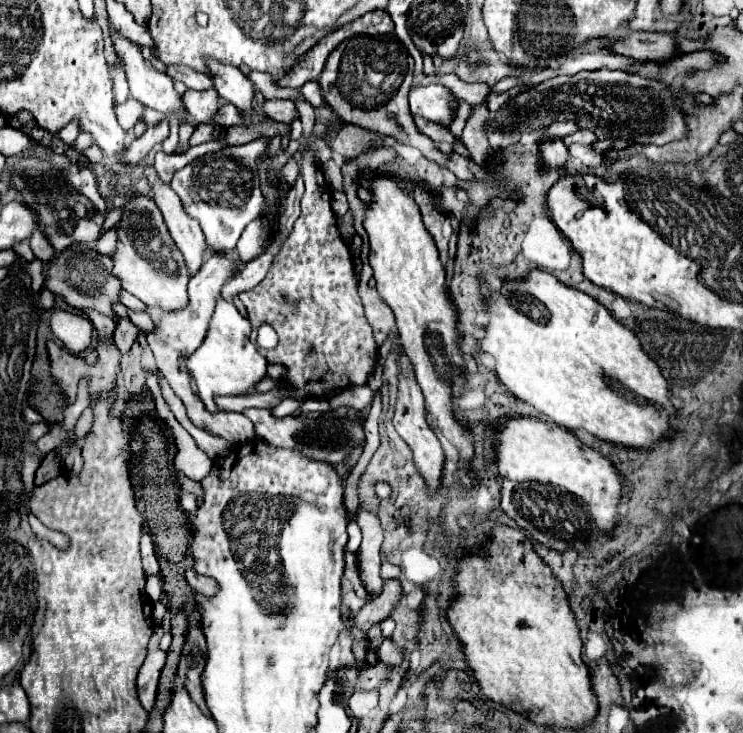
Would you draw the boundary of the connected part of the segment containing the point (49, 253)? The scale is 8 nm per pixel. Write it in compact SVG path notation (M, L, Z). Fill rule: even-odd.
M33 232L33 236L31 236L31 250L33 250L35 258L41 260L41 262L49 262L55 256L53 248L49 248L49 242L41 236L41 232Z

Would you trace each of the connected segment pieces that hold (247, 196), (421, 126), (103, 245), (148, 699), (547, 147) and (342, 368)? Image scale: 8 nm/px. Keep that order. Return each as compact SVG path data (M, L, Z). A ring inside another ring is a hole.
M249 142L243 146L233 146L217 154L207 154L183 170L175 172L171 180L171 188L181 196L185 210L199 220L205 244L211 254L227 254L235 250L235 244L245 230L245 226L259 218L263 212L263 194L259 188L259 174L257 174L257 156L265 148L265 142Z
M413 116L413 120L415 120L417 130L419 130L421 134L429 136L431 140L435 140L435 142L449 142L449 144L453 144L453 136L451 136L449 128L445 128L445 126L441 126L441 124L435 124L435 122L429 122L429 120L421 118L421 116Z
M109 228L95 244L95 252L97 254L113 254L115 252L115 244L117 244L117 228Z
M151 640L147 660L141 666L141 672L139 672L139 678L137 678L139 700L147 710L153 708L155 694L157 694L157 682L159 682L159 674L161 674L163 666L165 666L165 658L167 658L167 652L163 652L159 648L159 640Z
M553 138L553 140L547 140L541 144L541 158L545 164L549 166L561 166L565 160L567 160L567 146L559 140L559 138Z
M305 148L301 160L291 158L278 174L267 170L267 180L275 186L287 182L293 188L299 176L305 182L301 216L275 254L267 276L253 290L241 292L239 298L247 306L253 324L253 344L257 344L257 328L261 324L273 326L279 334L275 350L259 352L269 364L283 364L287 368L281 376L281 380L287 382L285 398L329 400L337 390L367 384L377 364L377 350L371 324L363 314L363 302L357 292L359 280L355 278L351 252L339 236L331 210L331 188L319 172L315 152Z

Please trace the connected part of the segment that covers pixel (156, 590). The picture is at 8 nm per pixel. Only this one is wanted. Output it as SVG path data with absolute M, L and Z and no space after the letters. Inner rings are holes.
M147 576L147 588L145 590L151 598L163 598L161 586L163 586L163 582L161 582L159 576Z

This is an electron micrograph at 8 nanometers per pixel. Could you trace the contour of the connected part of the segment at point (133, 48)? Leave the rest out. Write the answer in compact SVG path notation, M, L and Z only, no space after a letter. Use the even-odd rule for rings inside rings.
M109 24L109 36L113 40L113 46L115 46L115 52L119 56L119 60L123 62L123 68L125 68L125 76L127 76L127 82L129 82L129 90L131 90L131 96L135 100L139 100L143 106L147 108L153 108L153 110L159 110L163 114L177 114L177 118L181 120L185 116L185 108L183 108L183 100L181 96L175 92L173 88L173 80L169 76L165 76L163 72L157 72L151 62L147 62L143 56L141 56L141 46L133 44L131 40L127 40L121 32L117 32L117 28L113 24Z

